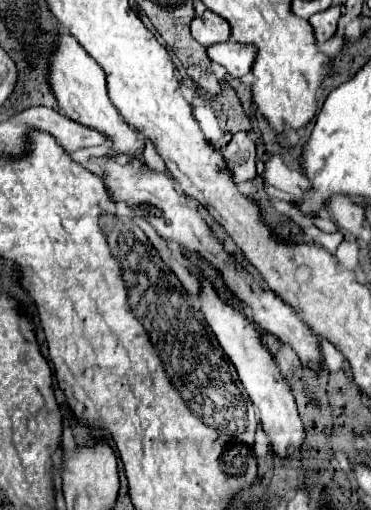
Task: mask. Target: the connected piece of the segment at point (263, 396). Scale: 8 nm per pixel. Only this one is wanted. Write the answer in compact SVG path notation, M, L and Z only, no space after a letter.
M199 276L199 280L201 280L201 286L203 286L203 290L201 290L201 312L207 320L207 324L211 326L213 334L217 336L221 348L225 350L225 354L229 356L229 360L237 368L239 380L243 382L251 402L259 410L259 420L261 420L263 430L267 432L267 436L271 440L273 452L281 460L291 458L293 454L299 452L301 442L307 436L305 426L301 422L301 416L297 412L293 394L289 390L285 390L285 384L283 384L281 374L277 370L277 364L275 364L273 356L267 352L267 348L261 344L259 332L255 330L255 326L245 318L245 314L241 310L237 310L229 304L223 304L209 282L205 282L201 276Z

